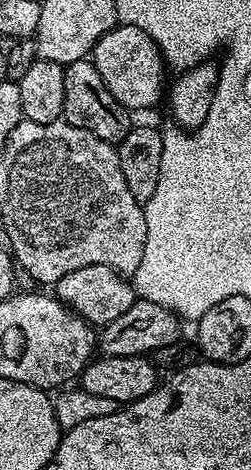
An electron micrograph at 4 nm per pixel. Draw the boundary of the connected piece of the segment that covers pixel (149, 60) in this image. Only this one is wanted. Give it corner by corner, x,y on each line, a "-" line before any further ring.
119,23
108,33
101,35
93,50
93,60
97,71
101,71
101,79
105,79
105,87
109,87
109,91
113,91
115,98
129,111
151,109
162,97
164,100
169,76
167,77
168,70
165,68
163,55
153,38
145,35
145,31
135,25

